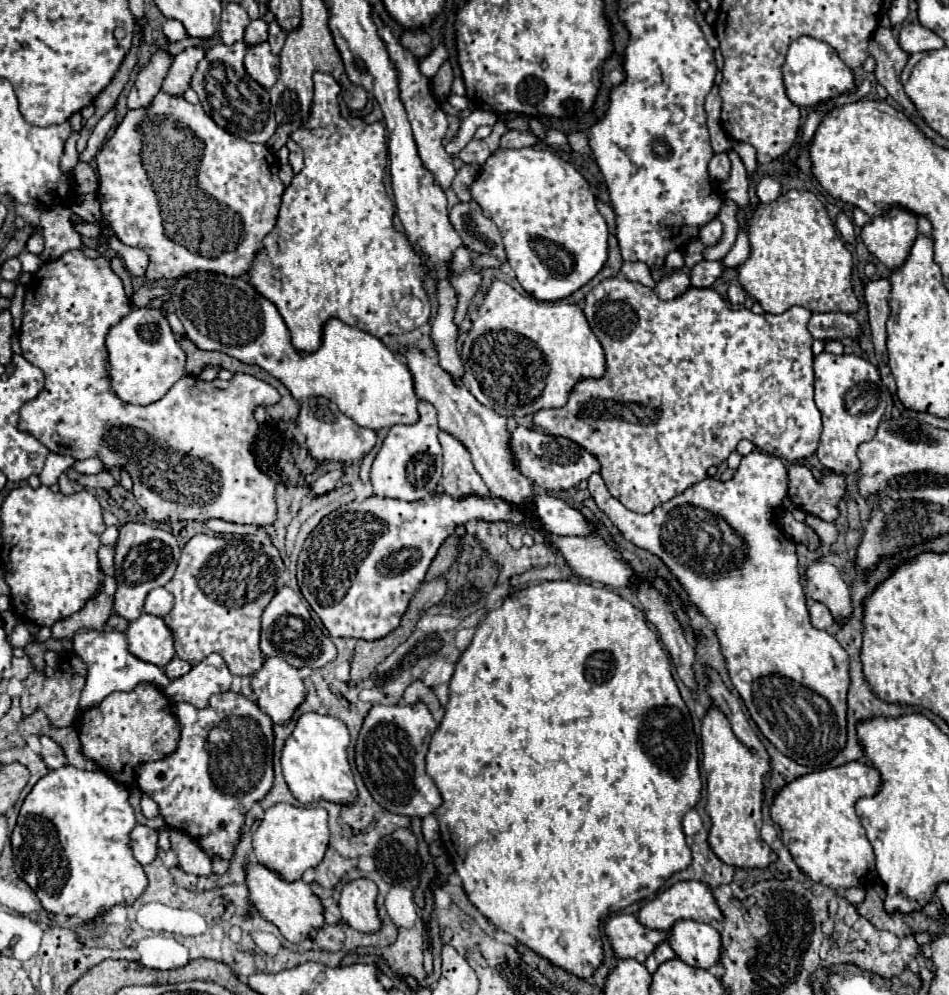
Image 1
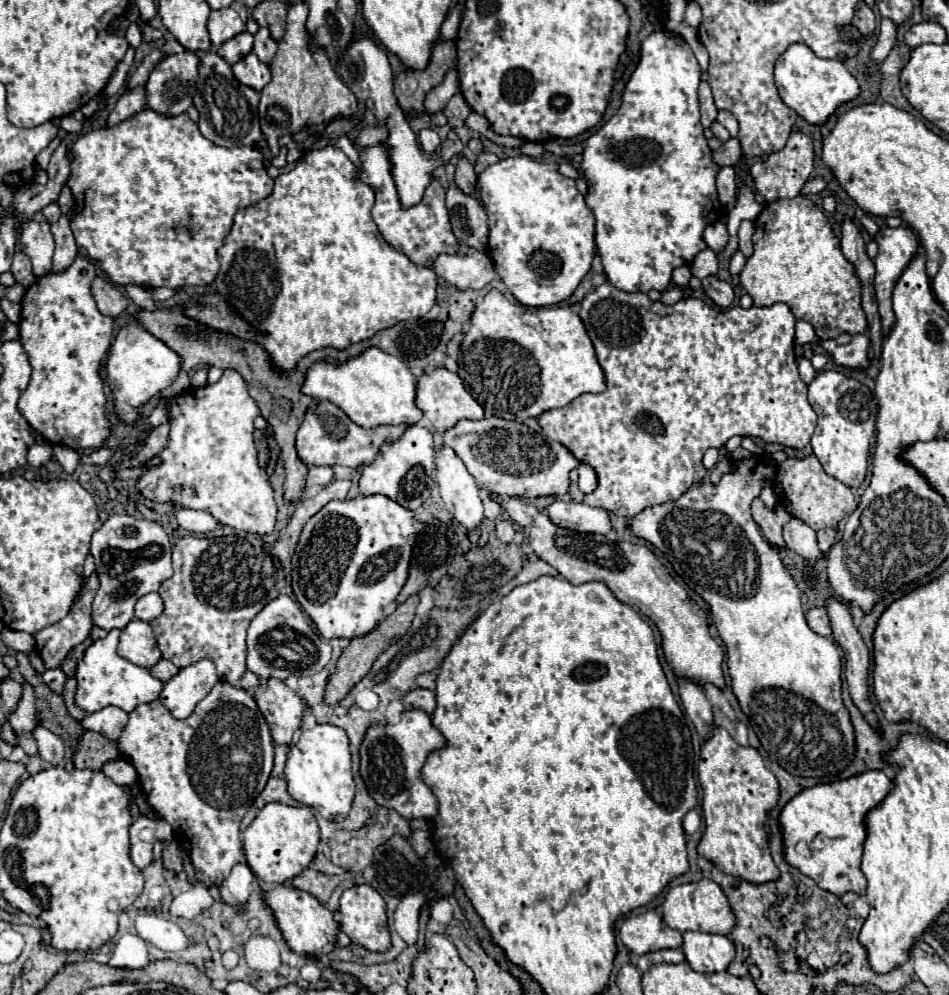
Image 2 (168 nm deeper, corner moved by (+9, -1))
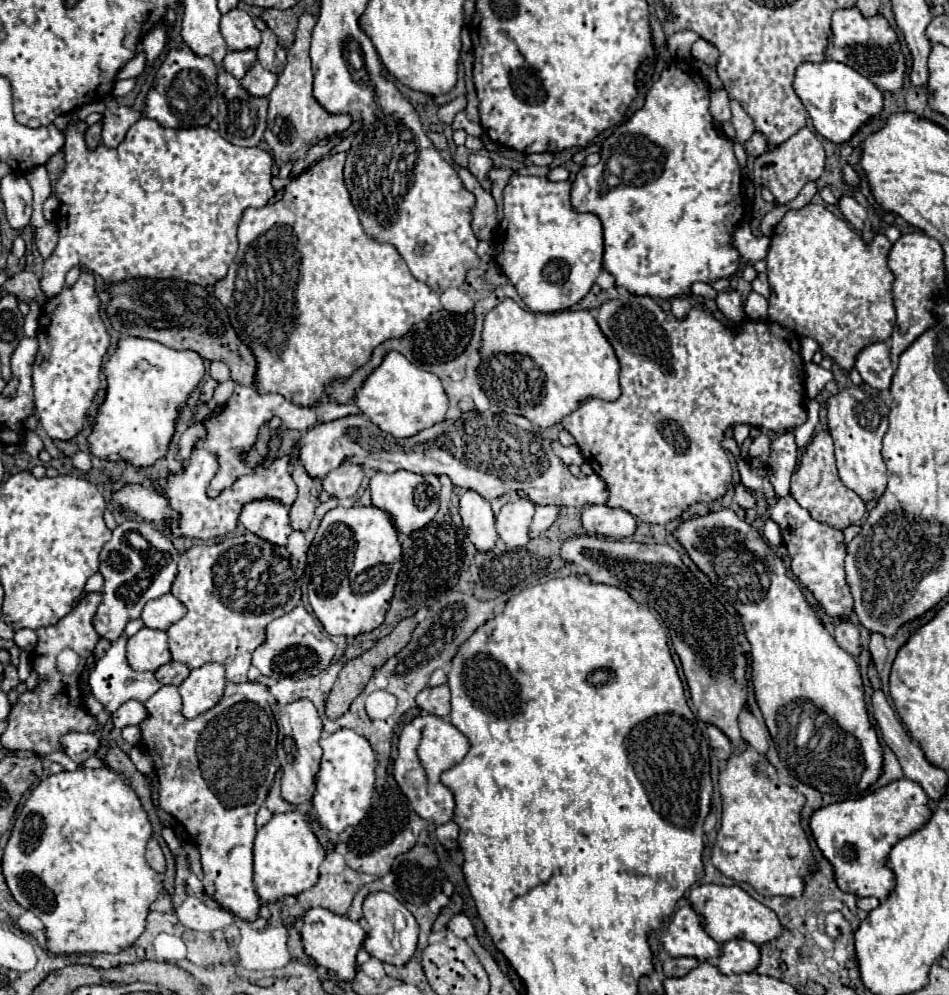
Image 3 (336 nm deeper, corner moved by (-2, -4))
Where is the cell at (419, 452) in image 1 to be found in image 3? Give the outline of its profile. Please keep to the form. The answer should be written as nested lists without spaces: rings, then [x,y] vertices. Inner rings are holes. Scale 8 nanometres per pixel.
[[[394,471],[394,473],[376,473],[370,479],[370,491],[372,491],[372,505],[392,513],[392,519],[396,521],[396,529],[400,529],[402,535],[412,533],[414,529],[424,527],[428,521],[432,521],[432,517],[438,513],[440,501],[438,501],[438,493],[440,493],[440,483],[438,483],[438,475],[418,475],[412,471]]]

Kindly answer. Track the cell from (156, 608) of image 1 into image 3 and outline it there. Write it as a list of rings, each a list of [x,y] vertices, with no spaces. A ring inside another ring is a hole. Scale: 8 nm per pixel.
[[[168,593],[168,595],[162,595],[160,599],[146,603],[146,607],[142,611],[142,621],[150,629],[166,631],[172,623],[176,623],[180,617],[184,617],[184,613],[186,613],[184,605]]]

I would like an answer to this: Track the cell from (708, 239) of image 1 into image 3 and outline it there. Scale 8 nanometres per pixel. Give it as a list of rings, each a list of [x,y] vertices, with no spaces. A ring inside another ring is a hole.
[[[740,223],[732,233],[732,247],[746,259],[746,261],[760,261],[768,253],[770,239],[768,237],[754,237],[748,223]]]

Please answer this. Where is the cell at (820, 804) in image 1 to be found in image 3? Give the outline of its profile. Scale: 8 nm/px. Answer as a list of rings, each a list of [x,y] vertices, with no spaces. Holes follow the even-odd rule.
[[[902,777],[864,797],[818,807],[810,817],[810,831],[822,855],[830,861],[840,891],[884,901],[894,885],[892,871],[884,869],[888,851],[896,841],[920,829],[926,819],[928,795],[916,781]]]

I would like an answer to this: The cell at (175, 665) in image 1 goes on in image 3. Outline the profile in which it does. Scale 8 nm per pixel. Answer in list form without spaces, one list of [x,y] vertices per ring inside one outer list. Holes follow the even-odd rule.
[[[170,661],[166,665],[162,665],[158,671],[156,671],[156,679],[162,683],[162,685],[180,685],[186,677],[188,677],[190,669],[184,665],[184,663],[178,663],[178,661]]]

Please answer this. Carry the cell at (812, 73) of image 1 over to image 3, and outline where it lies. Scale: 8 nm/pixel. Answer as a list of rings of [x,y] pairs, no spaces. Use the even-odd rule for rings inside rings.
[[[826,59],[822,63],[802,63],[796,69],[794,91],[810,113],[814,129],[834,143],[848,141],[864,121],[882,111],[884,101],[882,93],[872,81],[868,81],[852,67],[832,59]]]

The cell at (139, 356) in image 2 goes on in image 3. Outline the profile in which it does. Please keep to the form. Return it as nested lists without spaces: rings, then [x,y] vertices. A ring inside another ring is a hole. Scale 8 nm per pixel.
[[[124,337],[124,339],[120,339],[114,355],[108,359],[106,377],[108,377],[108,393],[106,393],[106,401],[102,403],[102,407],[96,415],[94,431],[88,437],[90,453],[100,459],[110,459],[110,461],[124,459],[134,467],[148,467],[166,455],[168,443],[174,435],[176,411],[184,405],[184,401],[192,393],[192,389],[204,377],[204,361],[194,351],[174,351],[158,341]],[[152,377],[164,377],[168,381],[168,385],[160,389],[160,383],[154,385]]]

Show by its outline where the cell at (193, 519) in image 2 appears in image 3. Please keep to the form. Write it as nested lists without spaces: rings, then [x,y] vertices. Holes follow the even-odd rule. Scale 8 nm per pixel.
[[[142,485],[122,487],[120,491],[114,493],[114,501],[120,507],[132,509],[136,515],[140,515],[146,521],[152,521],[156,525],[160,525],[162,521],[178,519],[176,509],[170,507],[166,497],[162,497],[160,493],[154,493],[152,489],[142,487]]]

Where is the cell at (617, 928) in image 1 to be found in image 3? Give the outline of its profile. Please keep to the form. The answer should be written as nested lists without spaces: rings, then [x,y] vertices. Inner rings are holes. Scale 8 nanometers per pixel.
[[[682,903],[678,907],[666,931],[662,931],[660,943],[670,957],[688,955],[696,957],[698,961],[706,961],[718,957],[720,953],[720,943],[706,935],[700,917],[688,903]]]

